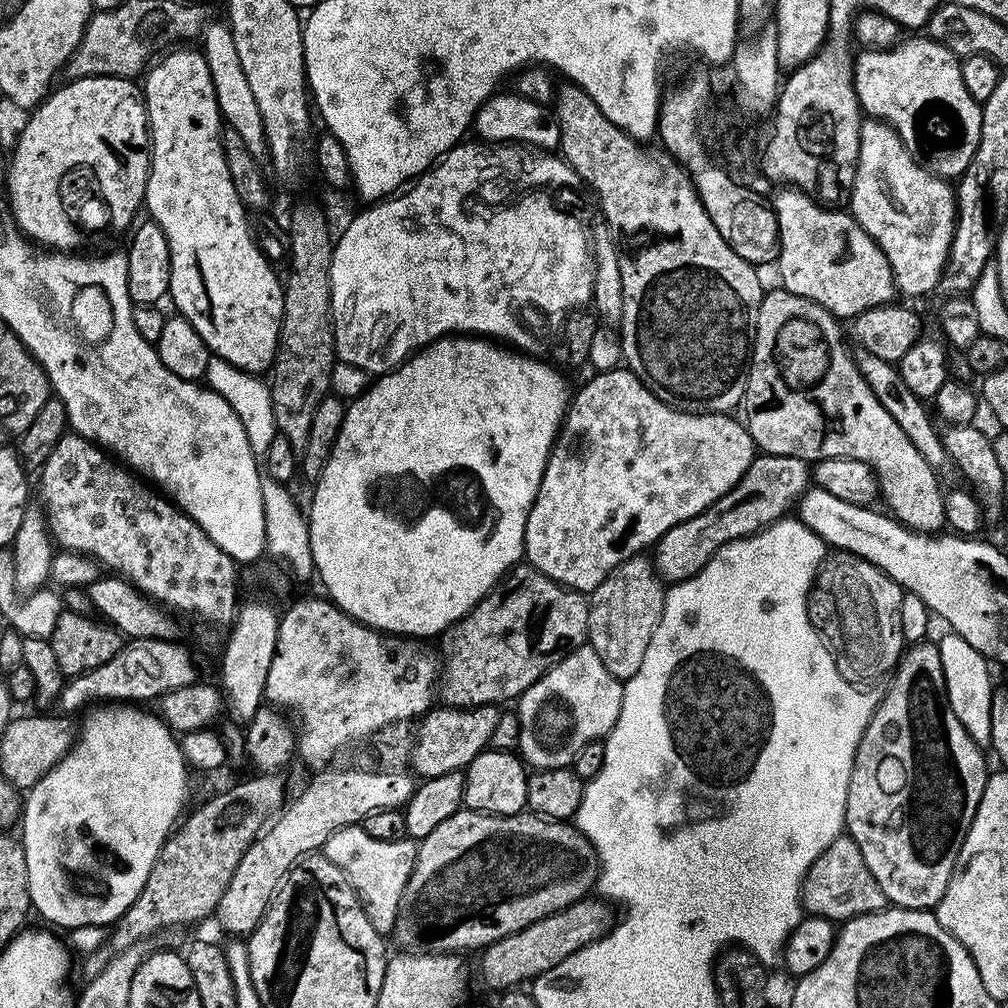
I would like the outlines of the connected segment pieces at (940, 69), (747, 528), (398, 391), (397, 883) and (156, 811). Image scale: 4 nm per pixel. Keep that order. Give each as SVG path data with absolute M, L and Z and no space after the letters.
M912 34L909 36L912 36L909 40L908 37L901 39L900 43L895 44L892 48L887 48L886 50L867 49L861 51L859 55L855 57L852 65L852 81L856 87L856 97L860 103L863 115L874 120L882 120L885 124L891 126L901 142L904 143L909 154L916 159L917 164L921 164L931 176L938 176L941 180L952 182L964 175L966 166L970 166L972 159L981 151L980 136L984 132L984 109L974 98L970 98L970 94L966 94L966 86L962 83L960 60L954 53L946 50L944 46L937 43L936 40L929 38L927 35Z
M757 455L750 462L746 474L729 492L722 494L718 502L714 502L702 514L694 514L694 518L686 518L686 522L678 522L654 546L654 567L657 576L665 585L680 584L698 574L710 562L712 555L722 546L763 528L769 528L785 514L797 507L801 496L808 491L812 480L812 468L809 461L793 456Z
M449 334L409 356L400 367L383 373L377 379L380 380L377 384L376 381L369 383L364 393L347 405L342 430L338 430L338 438L334 442L332 453L350 460L354 468L370 476L380 476L380 472L444 472L444 468L452 468L452 464L468 464L468 468L476 468L476 472L484 476L484 484L488 484L488 492L492 492L492 504L496 504L496 520L492 520L492 532L464 532L464 528L460 528L456 520L436 520L436 516L428 516L428 520L420 520L420 524L412 524L412 528L404 528L400 520L380 520L380 516L306 516L316 576L324 583L324 588L328 591L325 592L327 599L359 624L393 636L439 637L449 626L458 623L478 601L493 591L501 583L505 573L521 563L524 556L526 518L538 494L538 486L546 470L548 455L552 444L556 441L556 435L560 432L560 423L564 421L564 414L568 411L570 403L570 388L568 392L568 384L563 376L565 373L557 370L551 363L543 364L542 361L535 360L534 357L528 355L532 354L525 354L520 350L509 350L488 338L467 334Z
M362 826L339 828L333 836L324 843L323 854L346 874L364 905L364 913L370 918L374 930L387 937L396 925L398 902L402 898L402 890L414 870L416 861L417 841L405 838L398 842L378 842L378 838L370 838Z
M120 702L113 703L111 706L93 707L87 713L89 716L85 718L84 724L82 720L79 725L78 739L72 745L72 749L33 788L27 789L26 799L22 804L22 825L24 824L22 843L26 850L26 870L30 882L32 908L35 915L37 912L42 919L57 924L57 926L52 925L57 929L71 930L78 926L94 926L95 924L115 925L116 921L124 915L124 911L134 902L134 898L138 898L142 886L146 886L146 878L150 878L150 870L154 870L154 862L162 850L164 841L172 835L185 811L184 803L188 800L190 768L184 759L184 751L180 749L180 740L155 711L143 712L140 708L143 707L125 706Z

